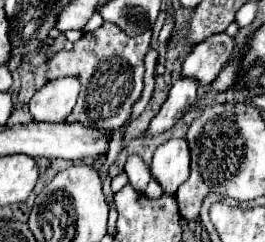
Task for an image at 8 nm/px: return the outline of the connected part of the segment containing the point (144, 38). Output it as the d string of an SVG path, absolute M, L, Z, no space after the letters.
M102 24L96 32L84 34L72 52L60 50L48 60L48 80L60 76L78 76L82 82L78 104L70 114L70 122L80 122L84 126L106 128L114 132L120 128L132 110L132 104L142 94L144 78L144 56L151 46L152 32L146 30L138 36L128 36L124 30L114 28L112 24Z

